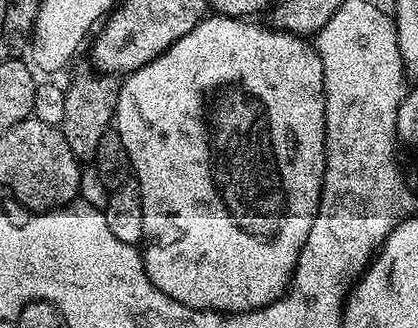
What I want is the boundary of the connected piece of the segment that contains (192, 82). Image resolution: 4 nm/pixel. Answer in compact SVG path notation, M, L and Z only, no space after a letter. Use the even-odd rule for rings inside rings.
M207 16L201 22L196 24L196 28L192 28L190 32L184 36L180 36L180 40L176 40L165 50L159 58L154 58L148 64L144 64L138 70L133 70L131 74L125 75L121 79L118 88L118 99L116 100L116 108L114 109L113 129L118 131L120 140L124 144L124 148L130 157L130 169L136 175L136 185L140 193L142 193L142 211L144 212L144 228L142 236L144 241L140 246L142 263L148 272L148 276L152 280L152 284L156 284L156 288L160 288L160 292L164 292L168 296L172 296L172 300L176 300L185 306L191 306L197 310L220 310L223 312L241 312L243 310L253 310L261 308L274 301L279 297L280 288L285 287L289 283L293 272L294 264L298 259L300 248L304 248L304 240L308 240L308 232L312 232L312 220L318 214L318 205L320 204L320 192L324 184L324 168L326 167L326 125L324 124L324 68L322 61L318 55L317 49L313 45L310 46L305 37L301 34L290 34L286 30L271 28L269 25L257 26L257 21L247 20L244 18L227 18L225 16Z

